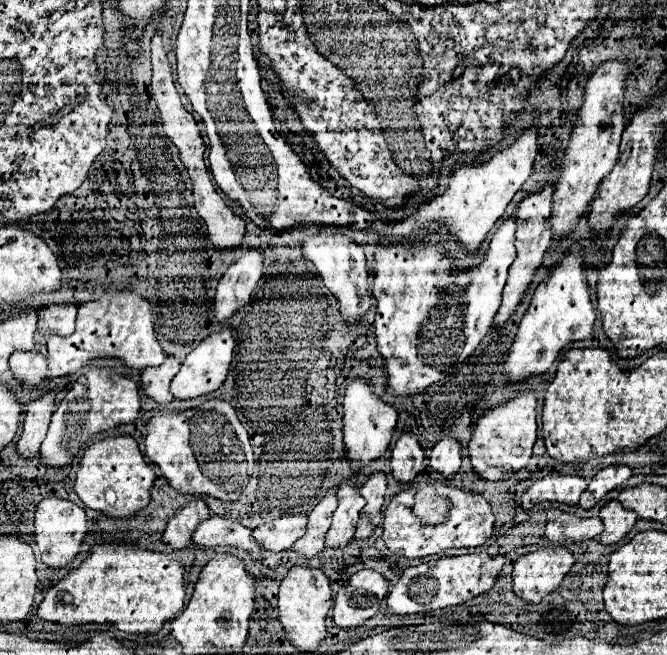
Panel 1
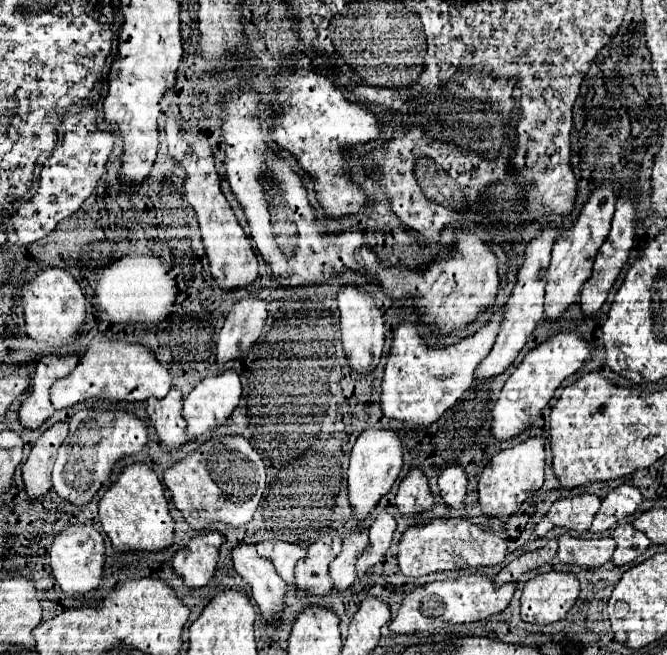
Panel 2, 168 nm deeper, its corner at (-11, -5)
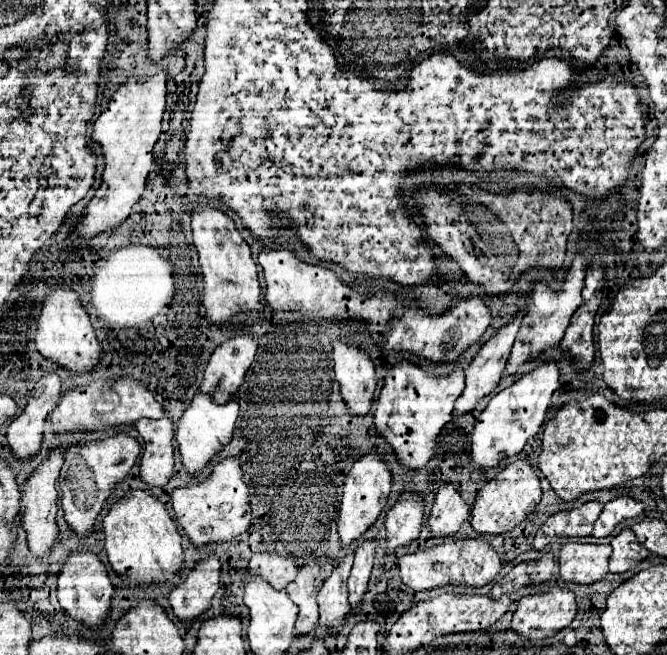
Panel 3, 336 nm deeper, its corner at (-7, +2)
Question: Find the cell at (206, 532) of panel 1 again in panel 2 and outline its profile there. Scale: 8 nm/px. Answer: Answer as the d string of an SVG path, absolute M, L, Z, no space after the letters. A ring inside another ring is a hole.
M237 543L229 549L233 557L235 571L247 581L251 587L253 599L261 609L261 615L267 621L273 621L279 617L279 613L285 609L283 597L285 597L285 581L275 573L275 567L267 557L259 557L255 551L255 545L249 543Z

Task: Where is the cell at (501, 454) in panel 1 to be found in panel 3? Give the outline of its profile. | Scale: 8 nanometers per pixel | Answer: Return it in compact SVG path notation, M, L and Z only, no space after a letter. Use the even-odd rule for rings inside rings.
M517 460L509 464L495 480L487 482L477 494L477 500L471 510L471 526L479 534L507 534L517 528L527 514L535 510L541 500L541 484L527 460Z

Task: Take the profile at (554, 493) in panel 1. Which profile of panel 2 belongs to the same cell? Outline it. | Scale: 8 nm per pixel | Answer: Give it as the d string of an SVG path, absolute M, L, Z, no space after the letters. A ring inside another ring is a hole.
M577 495L577 497L569 497L569 499L557 499L551 509L543 515L541 523L537 523L535 533L539 537L543 537L549 529L553 527L569 527L575 529L577 533L589 531L593 515L597 513L601 505L601 499L597 495Z

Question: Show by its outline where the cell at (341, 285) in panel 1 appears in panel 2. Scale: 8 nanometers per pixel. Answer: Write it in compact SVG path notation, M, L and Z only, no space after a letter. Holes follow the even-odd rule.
M341 285L337 293L339 303L339 319L341 319L341 341L343 349L349 357L351 369L359 373L369 373L373 365L379 365L383 343L385 343L385 321L383 311L375 305L375 297L371 291L365 291L359 285Z

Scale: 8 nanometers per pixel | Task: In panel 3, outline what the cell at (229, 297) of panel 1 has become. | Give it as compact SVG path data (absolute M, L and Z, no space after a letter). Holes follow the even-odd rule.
M237 336L225 340L213 354L205 368L203 394L215 398L217 404L227 404L241 388L245 374L255 358L257 340L253 336Z

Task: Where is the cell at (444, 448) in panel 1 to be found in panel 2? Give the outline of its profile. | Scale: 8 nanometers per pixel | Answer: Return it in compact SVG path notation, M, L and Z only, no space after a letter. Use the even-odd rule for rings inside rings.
M449 465L439 477L439 489L443 503L451 507L461 507L467 493L467 473L463 465Z

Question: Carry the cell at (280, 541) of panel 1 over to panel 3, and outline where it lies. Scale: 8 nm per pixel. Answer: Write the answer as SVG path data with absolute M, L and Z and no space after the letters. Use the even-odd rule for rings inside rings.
M265 552L265 554L253 554L247 572L261 576L275 590L283 590L289 582L295 580L297 566L295 566L293 558L285 558L285 556L273 554L273 552Z

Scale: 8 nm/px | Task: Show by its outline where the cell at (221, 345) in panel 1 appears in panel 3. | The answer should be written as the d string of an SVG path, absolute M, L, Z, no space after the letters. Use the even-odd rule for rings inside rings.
M199 392L193 402L189 404L189 408L185 410L183 418L179 420L179 426L175 430L175 440L177 440L177 446L179 446L179 454L181 454L181 462L185 466L185 470L191 474L191 476L197 476L201 474L209 464L211 460L215 458L215 454L219 450L223 450L231 438L233 438L233 428L235 428L235 420L237 420L237 414L239 414L239 406L235 400L231 400L229 404L225 406L219 406L213 402L211 396L205 396L203 392Z

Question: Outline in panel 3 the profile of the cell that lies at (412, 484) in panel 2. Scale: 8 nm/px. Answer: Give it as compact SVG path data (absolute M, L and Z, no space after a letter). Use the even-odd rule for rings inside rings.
M405 492L399 502L387 512L385 528L387 528L387 550L385 554L395 556L395 550L409 546L419 538L423 524L423 508L425 502L421 496Z

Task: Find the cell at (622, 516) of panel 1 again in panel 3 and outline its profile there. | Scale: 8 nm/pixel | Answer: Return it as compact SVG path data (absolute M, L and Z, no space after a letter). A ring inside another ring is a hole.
M625 528L619 536L615 536L611 540L611 546L613 546L613 554L609 558L611 574L623 574L649 556L649 550L637 542L635 534L629 528Z

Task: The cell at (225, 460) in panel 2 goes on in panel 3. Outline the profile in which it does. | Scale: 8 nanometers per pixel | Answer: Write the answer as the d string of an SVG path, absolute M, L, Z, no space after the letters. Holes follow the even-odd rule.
M227 458L221 464L217 464L211 476L201 484L189 488L177 488L171 494L171 504L179 526L187 532L195 548L203 548L211 542L229 542L251 526L249 488L243 482L243 470L239 458Z

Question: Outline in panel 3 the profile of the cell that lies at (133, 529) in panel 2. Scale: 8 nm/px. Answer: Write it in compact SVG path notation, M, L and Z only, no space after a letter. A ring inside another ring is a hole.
M131 490L127 498L113 504L109 514L103 518L103 530L111 570L119 576L127 576L129 586L169 584L173 576L183 570L185 558L177 526L167 508L149 492Z

